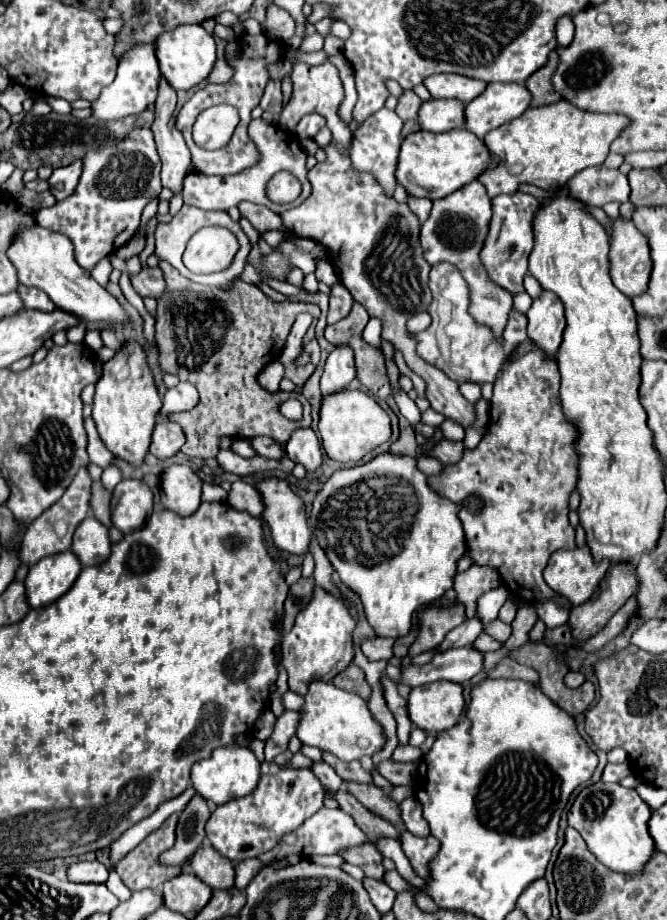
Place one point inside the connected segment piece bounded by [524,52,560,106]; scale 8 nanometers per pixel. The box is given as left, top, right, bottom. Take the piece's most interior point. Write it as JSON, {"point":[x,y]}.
{"point":[539,85]}

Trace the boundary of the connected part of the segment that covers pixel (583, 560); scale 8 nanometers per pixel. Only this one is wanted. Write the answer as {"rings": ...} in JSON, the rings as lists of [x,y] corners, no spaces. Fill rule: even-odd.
{"rings":[[[588,546],[556,550],[544,568],[544,580],[554,592],[566,596],[572,606],[580,606],[590,600],[608,568],[608,560],[604,560],[604,564],[592,560]]]}

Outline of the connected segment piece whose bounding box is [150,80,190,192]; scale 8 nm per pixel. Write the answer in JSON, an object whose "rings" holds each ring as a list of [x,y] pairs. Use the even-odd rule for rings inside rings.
{"rings":[[[166,80],[160,82],[154,106],[156,110],[150,130],[162,160],[162,186],[170,188],[172,192],[180,192],[186,168],[190,166],[190,152],[182,134],[174,126],[172,112],[176,106],[176,92],[166,84]]]}

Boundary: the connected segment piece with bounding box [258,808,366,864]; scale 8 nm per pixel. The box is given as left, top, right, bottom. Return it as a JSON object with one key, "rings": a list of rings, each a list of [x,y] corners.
{"rings":[[[320,808],[320,812],[312,814],[308,820],[304,820],[304,824],[296,830],[296,832],[288,832],[280,838],[280,844],[276,844],[276,848],[264,852],[262,856],[258,856],[258,860],[262,864],[270,864],[282,858],[288,858],[292,854],[298,856],[330,856],[330,854],[340,854],[342,850],[348,850],[352,846],[360,846],[366,842],[366,834],[356,826],[356,822],[352,820],[352,816],[348,816],[346,812],[338,810],[330,810],[330,808]]]}

